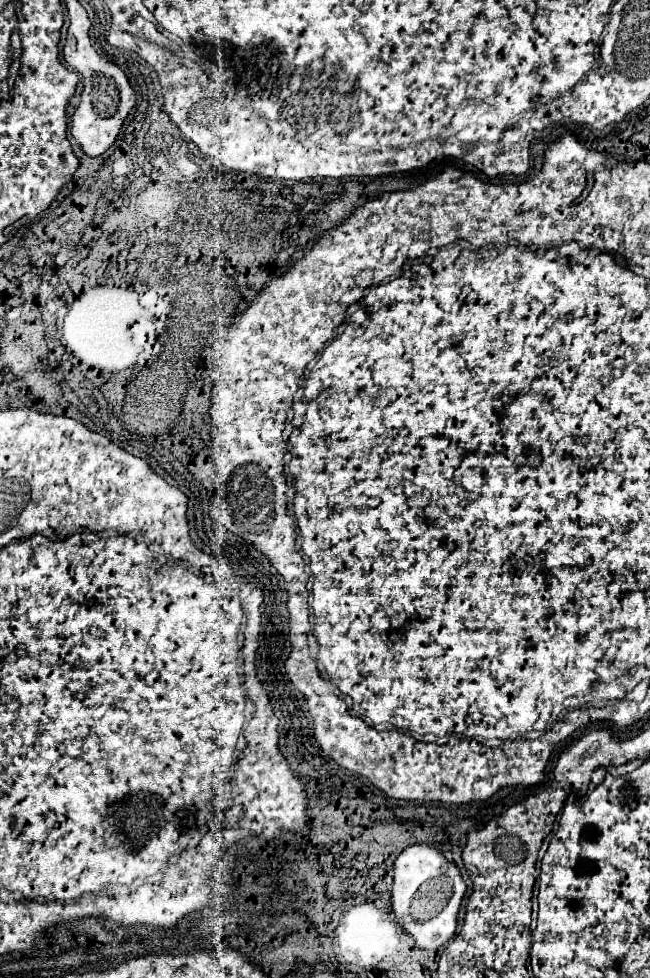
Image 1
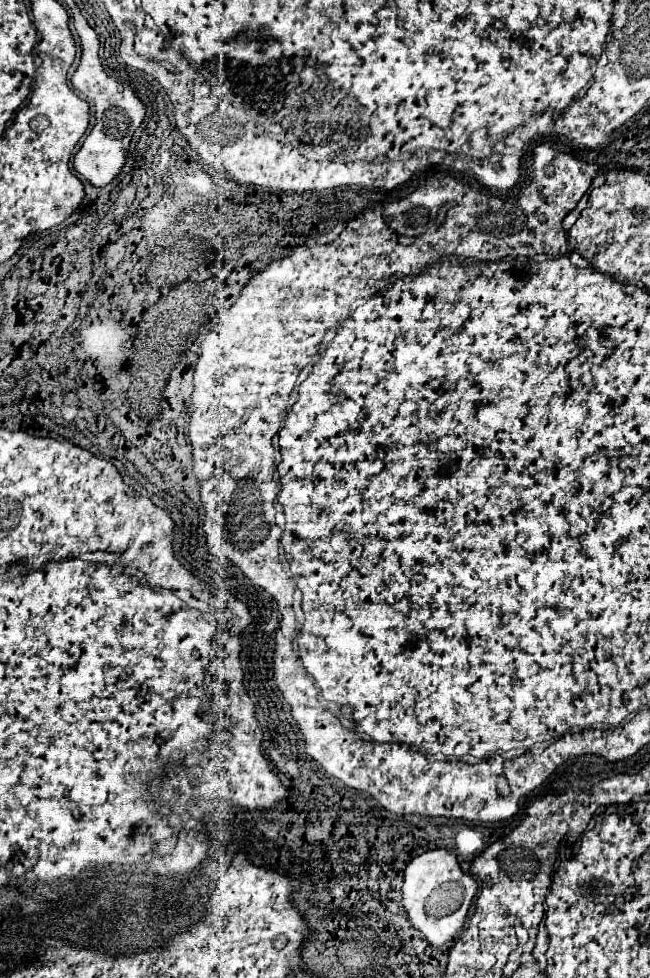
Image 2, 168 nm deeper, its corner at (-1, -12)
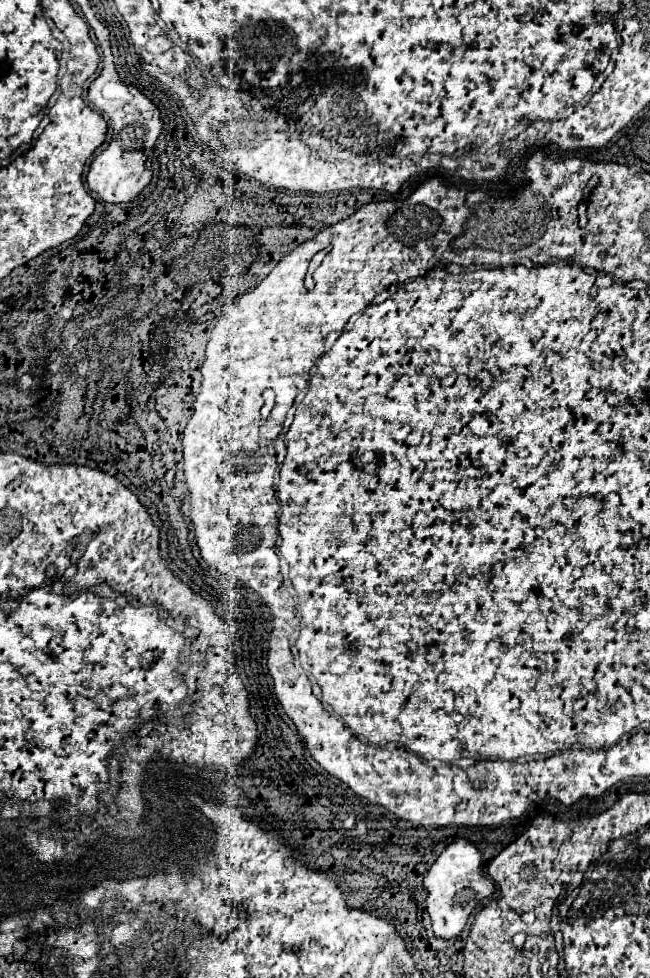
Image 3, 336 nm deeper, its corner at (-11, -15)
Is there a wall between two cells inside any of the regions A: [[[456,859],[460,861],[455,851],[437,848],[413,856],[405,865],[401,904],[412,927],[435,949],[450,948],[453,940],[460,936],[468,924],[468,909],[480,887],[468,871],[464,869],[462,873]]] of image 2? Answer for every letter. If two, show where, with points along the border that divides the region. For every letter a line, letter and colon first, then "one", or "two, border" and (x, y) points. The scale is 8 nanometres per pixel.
A: one

